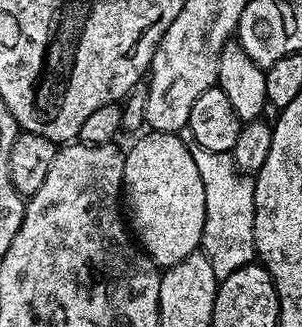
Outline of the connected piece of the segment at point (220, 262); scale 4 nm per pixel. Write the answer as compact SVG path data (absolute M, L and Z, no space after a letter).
M191 144L192 159L196 159L196 168L200 171L200 179L204 179L204 231L202 232L201 252L205 253L208 263L212 263L212 271L216 271L219 281L228 279L232 271L240 271L240 267L251 264L255 260L254 252L254 220L256 219L256 199L254 198L254 177L241 173L236 167L230 153L217 153L205 150L204 147Z

